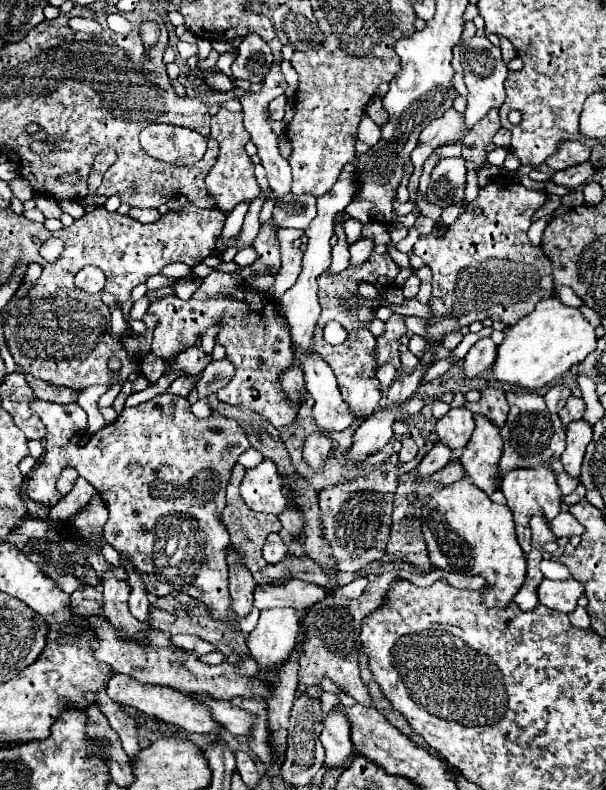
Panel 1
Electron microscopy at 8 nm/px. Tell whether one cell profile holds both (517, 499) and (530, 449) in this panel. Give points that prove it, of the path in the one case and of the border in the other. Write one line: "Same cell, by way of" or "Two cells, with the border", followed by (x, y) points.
Two cells, with the border (499, 483), (512, 470), (518, 470), (518, 468), (523, 467), (536, 467), (546, 463), (554, 471), (562, 497)

